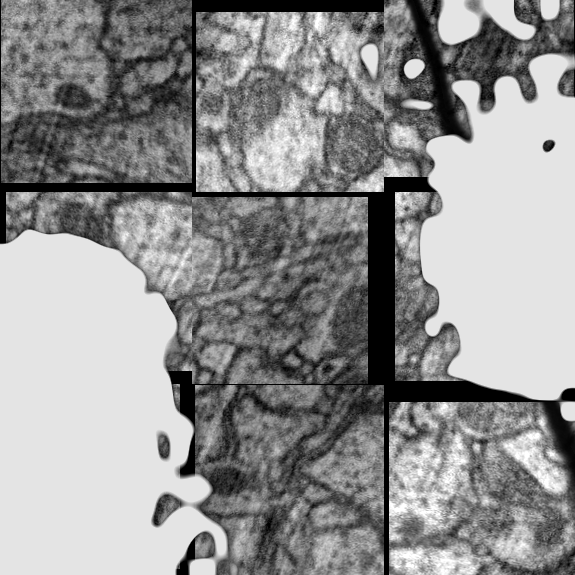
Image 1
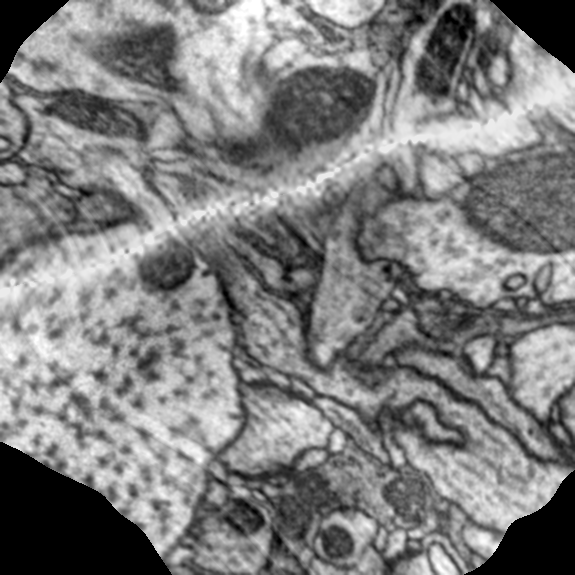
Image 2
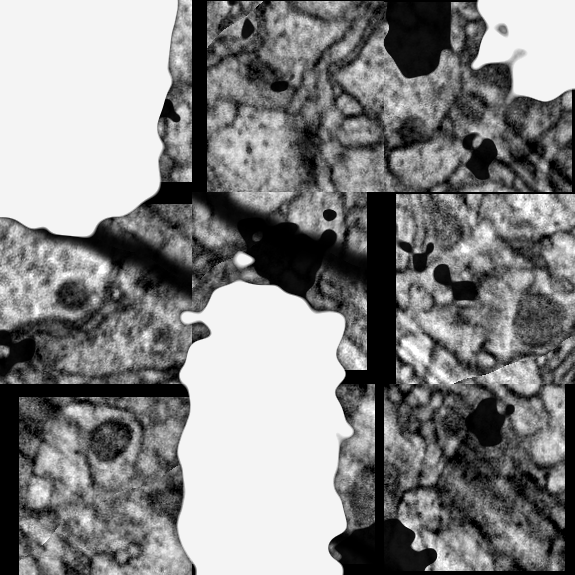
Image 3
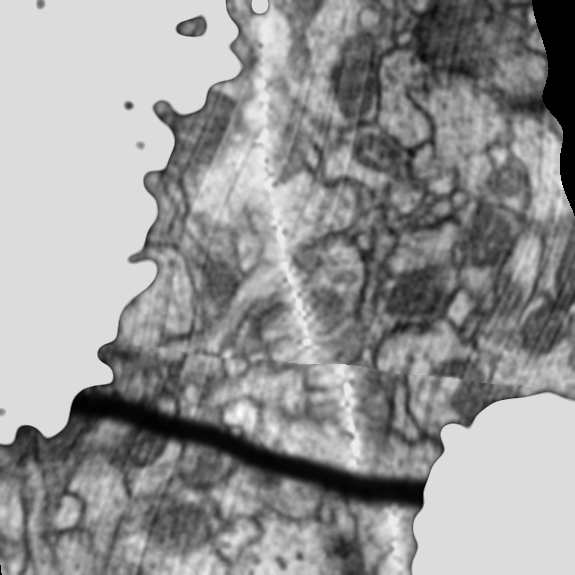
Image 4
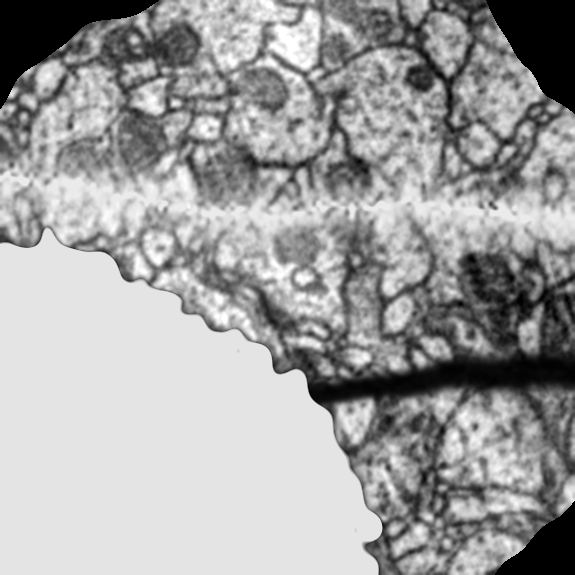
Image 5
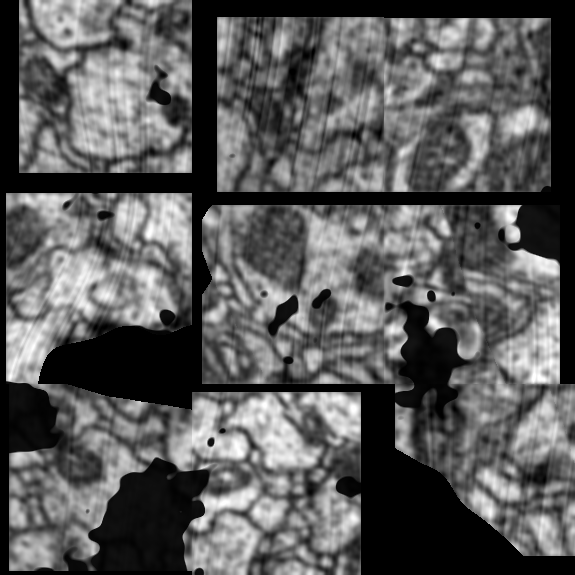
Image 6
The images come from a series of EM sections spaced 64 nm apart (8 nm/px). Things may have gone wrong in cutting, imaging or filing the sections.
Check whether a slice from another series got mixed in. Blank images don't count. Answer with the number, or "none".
2

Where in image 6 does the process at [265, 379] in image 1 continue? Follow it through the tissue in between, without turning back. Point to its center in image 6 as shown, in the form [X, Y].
[383, 182]

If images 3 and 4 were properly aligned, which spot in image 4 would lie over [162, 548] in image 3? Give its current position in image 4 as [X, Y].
[175, 574]

